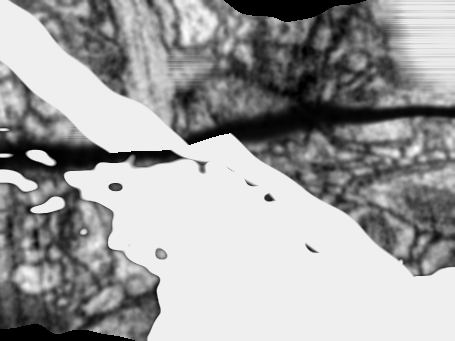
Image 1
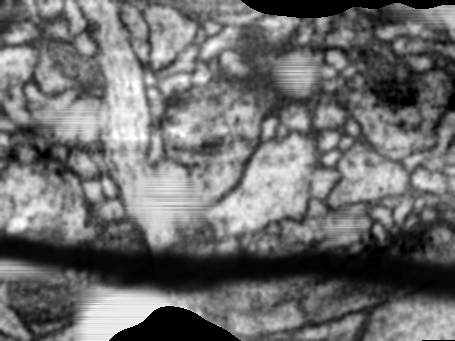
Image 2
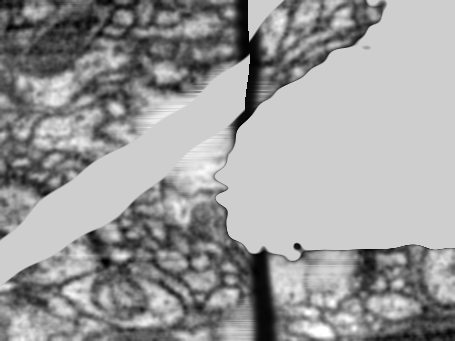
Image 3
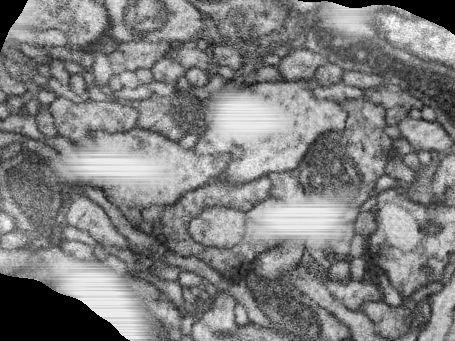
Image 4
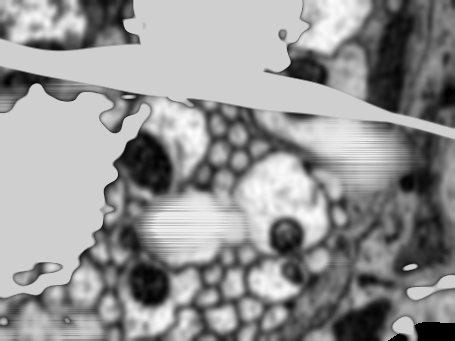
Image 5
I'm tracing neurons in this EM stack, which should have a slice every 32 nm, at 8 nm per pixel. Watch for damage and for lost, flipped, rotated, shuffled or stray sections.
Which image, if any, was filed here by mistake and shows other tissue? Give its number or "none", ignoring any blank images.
5

